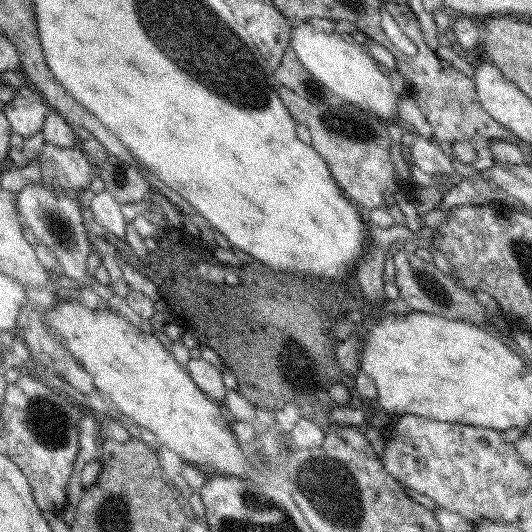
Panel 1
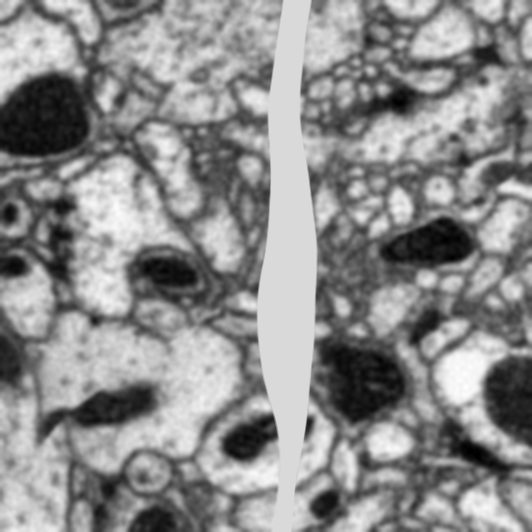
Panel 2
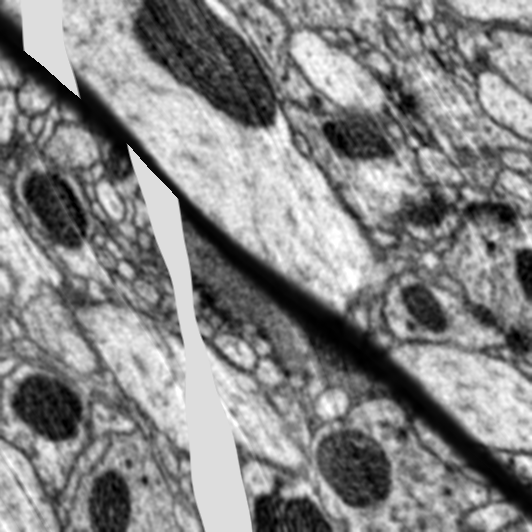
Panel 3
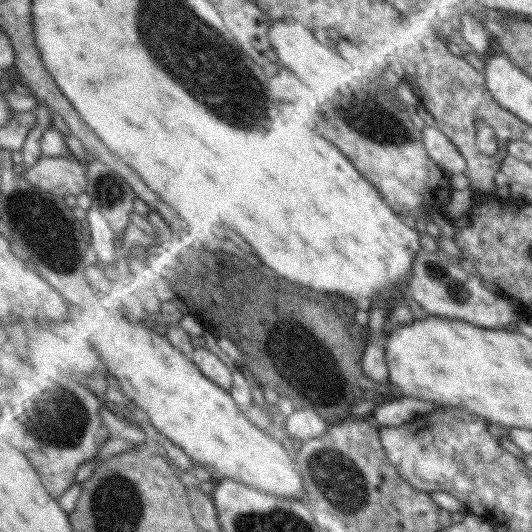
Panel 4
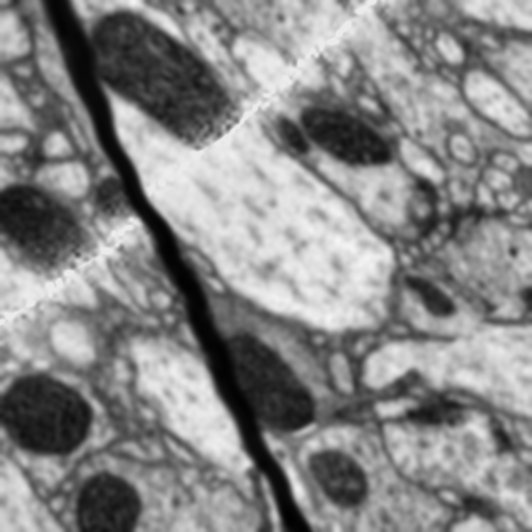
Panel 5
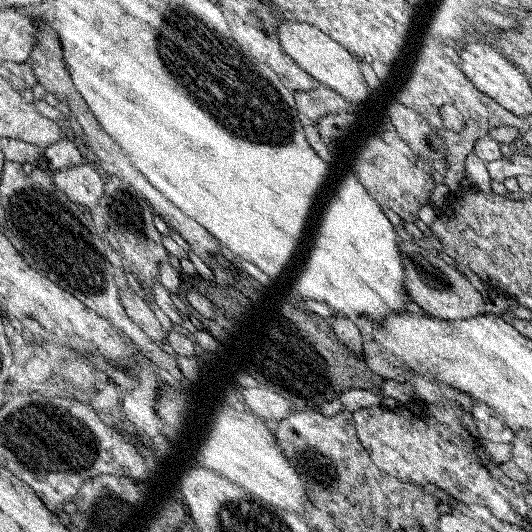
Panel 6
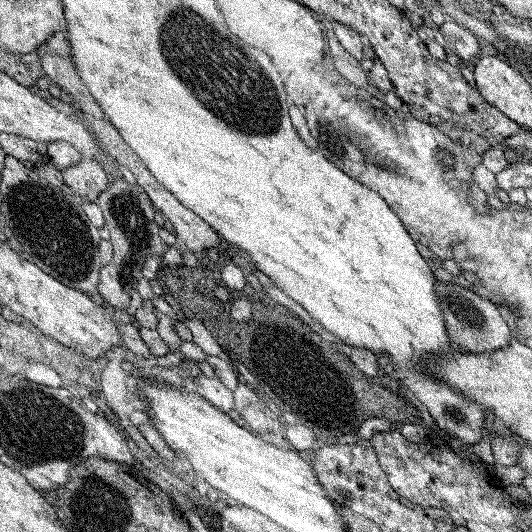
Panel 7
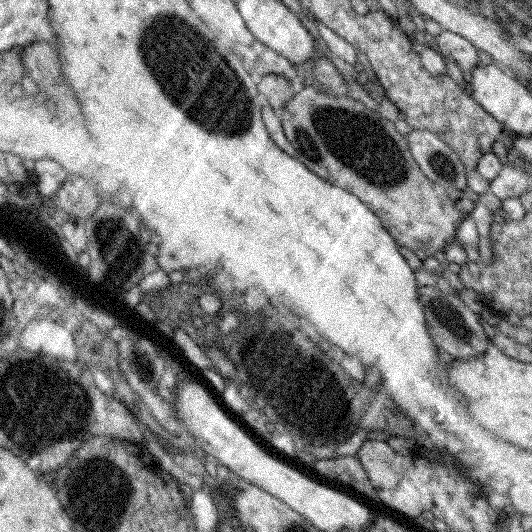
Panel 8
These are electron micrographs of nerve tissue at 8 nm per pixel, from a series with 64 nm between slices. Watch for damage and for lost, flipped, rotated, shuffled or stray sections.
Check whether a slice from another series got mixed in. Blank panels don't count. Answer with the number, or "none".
2

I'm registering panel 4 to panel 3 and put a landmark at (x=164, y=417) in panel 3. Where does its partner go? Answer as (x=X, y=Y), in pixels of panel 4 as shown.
(x=172, y=425)

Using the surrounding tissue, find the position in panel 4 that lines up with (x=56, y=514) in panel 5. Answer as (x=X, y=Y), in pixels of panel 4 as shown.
(x=64, y=508)

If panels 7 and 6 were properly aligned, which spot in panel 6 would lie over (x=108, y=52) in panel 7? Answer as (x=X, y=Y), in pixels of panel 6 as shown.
(x=106, y=58)

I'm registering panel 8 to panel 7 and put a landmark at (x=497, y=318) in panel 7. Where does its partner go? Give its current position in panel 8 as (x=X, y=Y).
(x=473, y=321)

